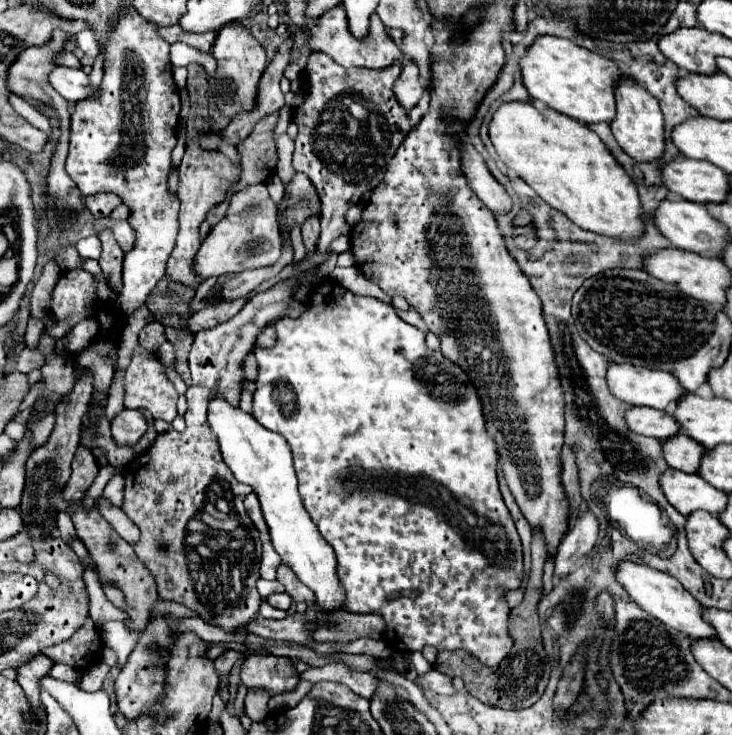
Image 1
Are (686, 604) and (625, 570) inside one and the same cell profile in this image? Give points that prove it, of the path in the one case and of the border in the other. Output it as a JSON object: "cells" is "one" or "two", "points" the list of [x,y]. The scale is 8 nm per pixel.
{"cells":"one","points":[[660,594]]}

